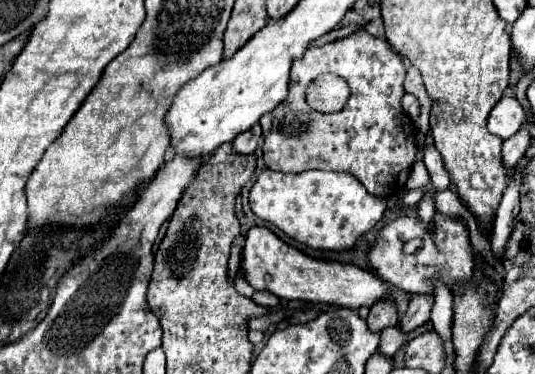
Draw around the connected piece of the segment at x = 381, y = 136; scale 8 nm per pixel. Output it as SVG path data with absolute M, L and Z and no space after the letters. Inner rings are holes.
M363 28L341 40L309 48L309 52L293 64L289 96L259 120L263 126L263 160L267 168L289 174L313 168L341 170L355 176L371 196L399 196L405 190L417 154L415 134L407 130L411 118L401 106L405 94L403 80L403 58L385 38L375 38ZM325 72L341 76L351 88L351 96L343 110L333 114L317 112L309 108L305 100L307 86ZM389 176L393 176L393 184L389 184Z

